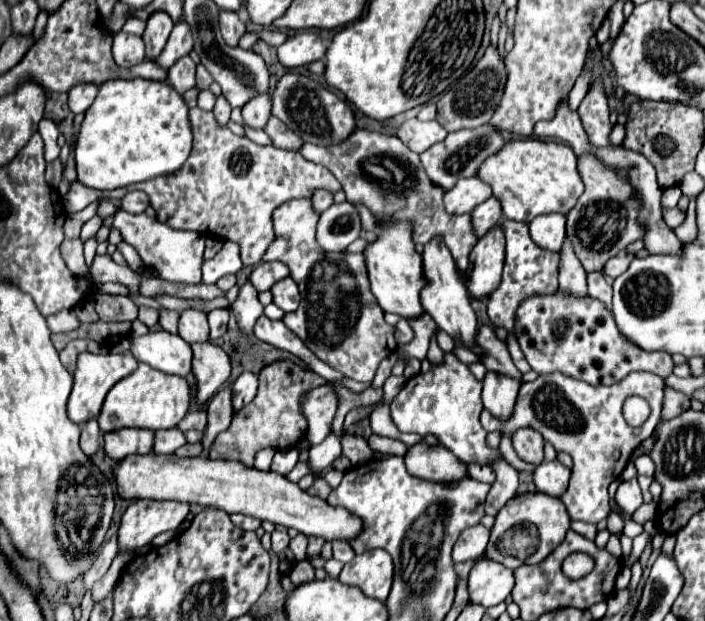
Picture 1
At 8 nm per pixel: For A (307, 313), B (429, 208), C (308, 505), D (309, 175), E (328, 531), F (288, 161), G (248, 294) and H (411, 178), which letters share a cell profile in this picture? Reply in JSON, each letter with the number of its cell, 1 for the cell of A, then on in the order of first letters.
{"A":1,"B":2,"C":3,"D":4,"E":3,"F":4,"G":5,"H":2}

